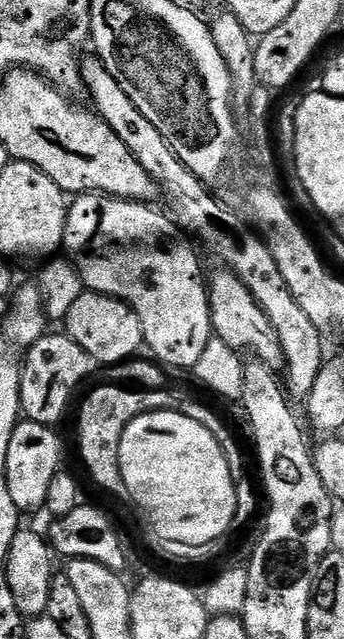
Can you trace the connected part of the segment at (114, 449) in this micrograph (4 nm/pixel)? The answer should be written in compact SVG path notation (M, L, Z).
M105 385L98 387L82 403L82 408L78 411L78 451L82 454L82 463L86 466L86 471L90 474L90 479L102 491L107 491L110 495L126 495L124 477L120 469L120 441L124 437L124 429L136 421L136 417L147 415L150 411L178 411L184 417L192 417L224 449L224 457L230 466L234 488L238 492L236 501L245 502L245 487L250 483L250 475L246 472L246 463L242 460L242 447L238 444L238 439L226 428L226 423L210 407L205 407L202 403L197 403L194 399L181 399L178 395L173 395L170 389L161 391L143 391L141 389L131 389L125 385Z

